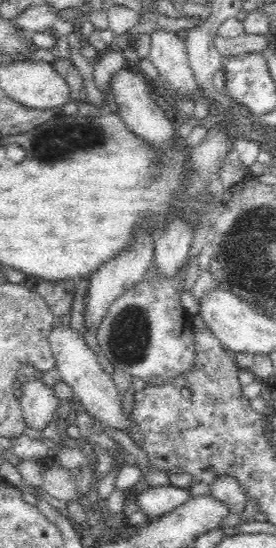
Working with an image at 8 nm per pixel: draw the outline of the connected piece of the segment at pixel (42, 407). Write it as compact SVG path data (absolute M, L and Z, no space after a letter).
M36 376L22 381L18 397L28 431L26 434L39 436L37 433L51 425L53 415L59 410L61 401L55 395L54 387L46 385L41 377Z

